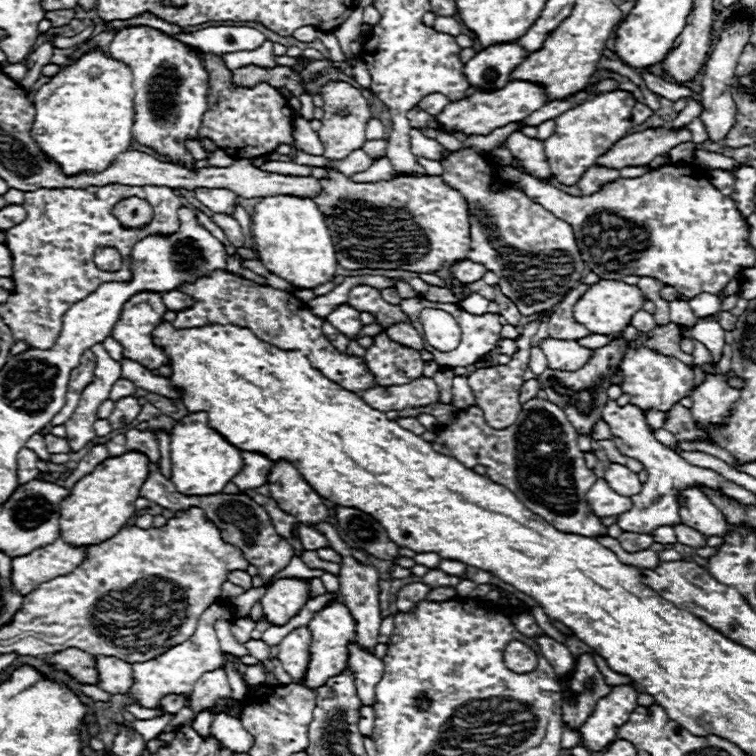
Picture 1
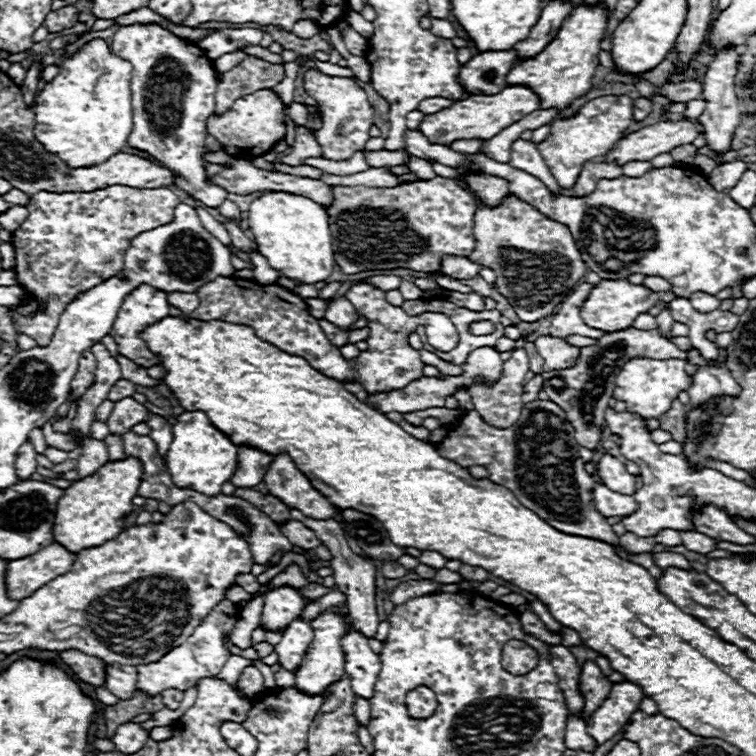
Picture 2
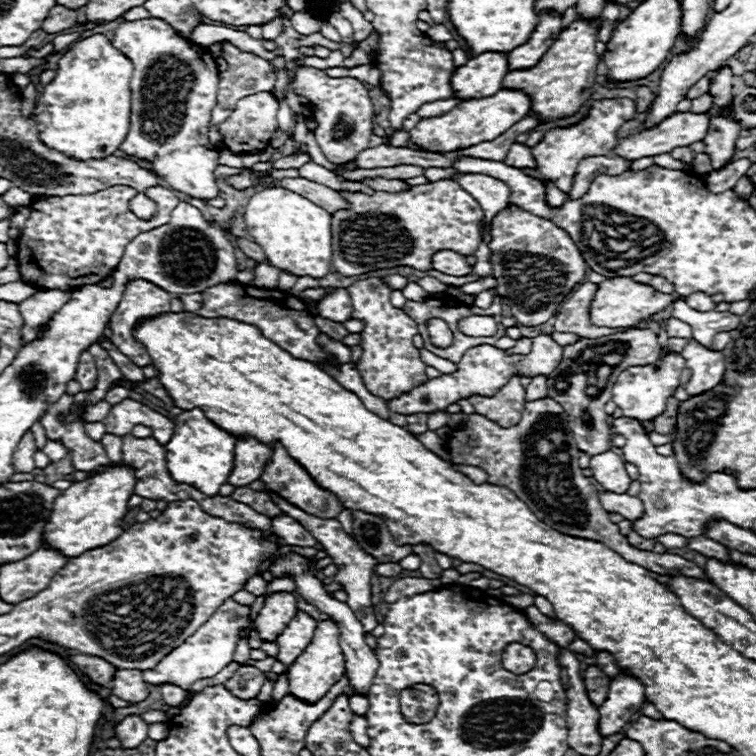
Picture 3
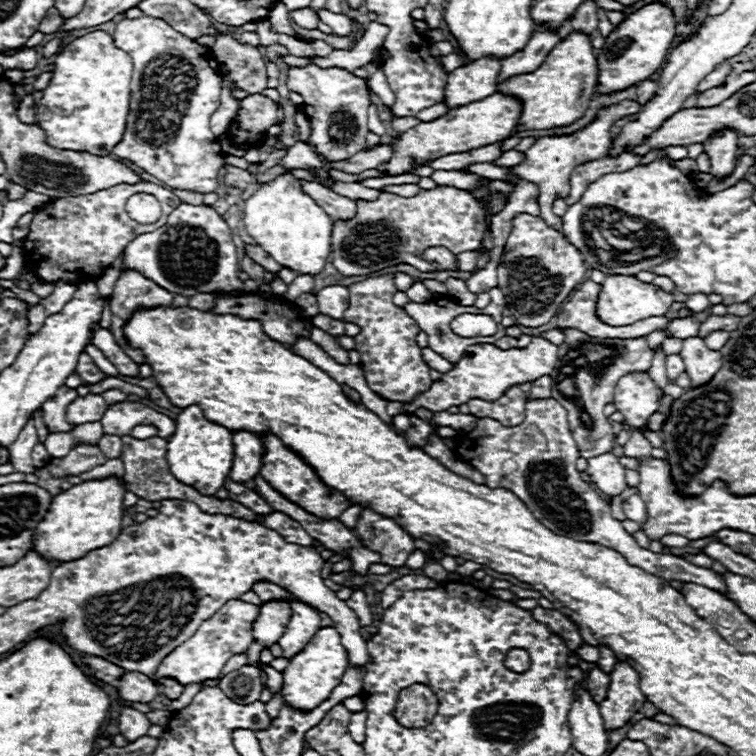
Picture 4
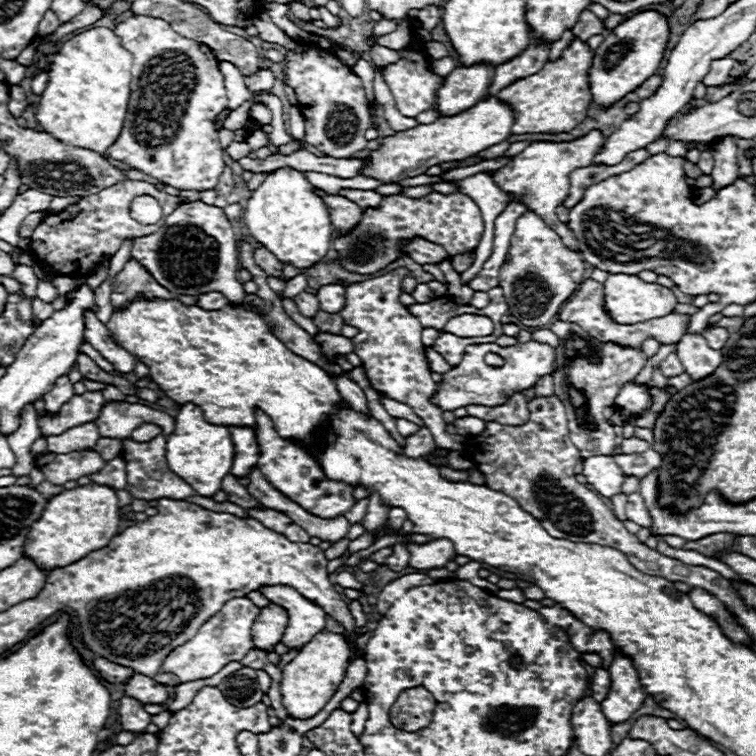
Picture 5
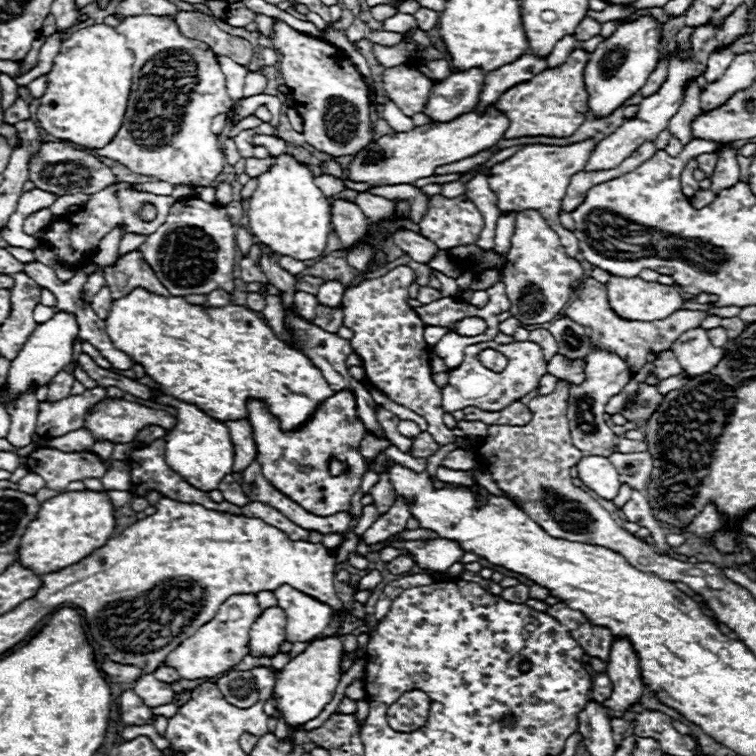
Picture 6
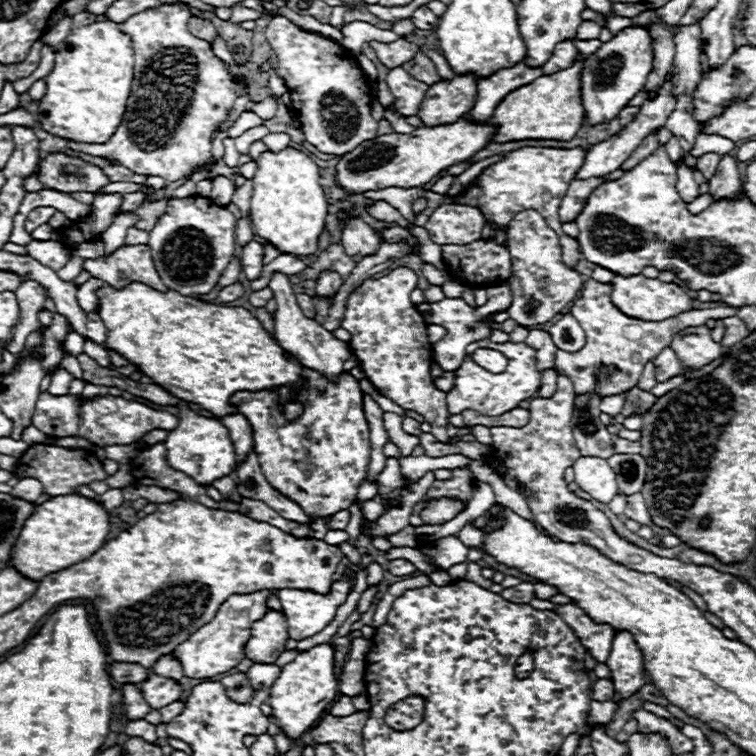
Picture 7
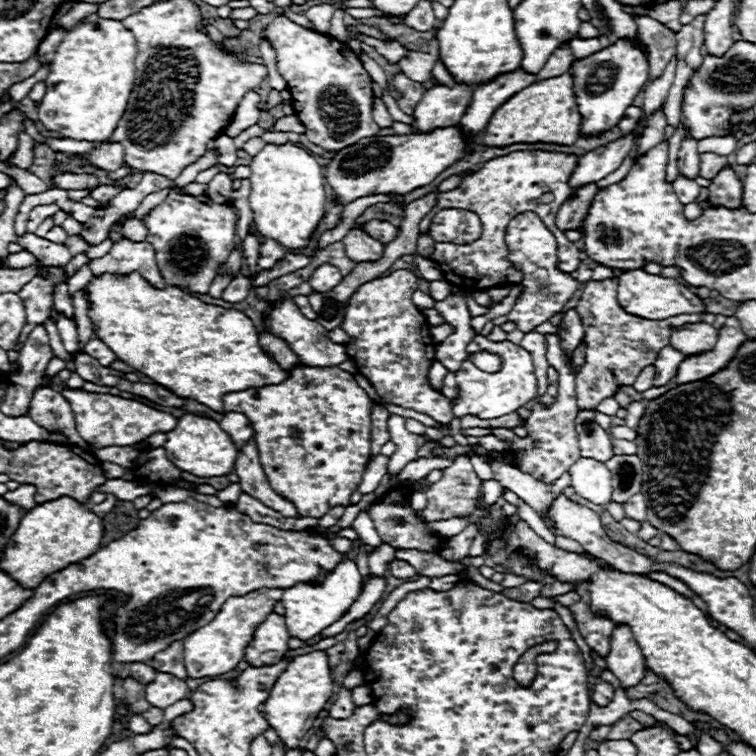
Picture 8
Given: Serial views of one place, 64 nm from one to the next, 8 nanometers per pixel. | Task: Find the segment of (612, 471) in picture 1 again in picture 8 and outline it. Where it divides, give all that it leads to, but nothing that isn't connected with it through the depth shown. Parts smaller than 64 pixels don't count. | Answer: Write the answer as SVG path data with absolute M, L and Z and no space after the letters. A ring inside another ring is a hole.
M578 458L568 472L572 480L570 486L578 496L590 500L592 504L610 502L612 476L610 470L606 470L606 464L592 458Z

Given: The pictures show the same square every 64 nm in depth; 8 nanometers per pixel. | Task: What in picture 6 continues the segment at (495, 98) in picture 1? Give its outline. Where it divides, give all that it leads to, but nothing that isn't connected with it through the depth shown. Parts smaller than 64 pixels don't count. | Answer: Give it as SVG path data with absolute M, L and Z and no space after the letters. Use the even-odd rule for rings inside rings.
M494 106L486 114L468 112L452 122L432 122L424 126L416 126L410 132L394 132L386 134L362 150L358 150L352 160L344 166L346 180L362 182L368 186L390 186L390 184L412 184L420 178L434 176L434 170L444 164L458 162L462 158L474 156L490 146L494 146L502 134L506 132L506 118L498 114Z

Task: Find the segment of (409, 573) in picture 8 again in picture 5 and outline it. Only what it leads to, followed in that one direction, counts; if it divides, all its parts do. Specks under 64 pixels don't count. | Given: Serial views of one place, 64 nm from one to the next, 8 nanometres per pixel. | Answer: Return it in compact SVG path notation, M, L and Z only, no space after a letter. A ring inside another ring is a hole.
M394 544L392 548L394 548L394 554L386 560L386 566L388 566L390 570L394 570L394 572L400 572L400 570L404 570L404 568L408 566L410 554L408 554L408 550L404 548L404 544Z

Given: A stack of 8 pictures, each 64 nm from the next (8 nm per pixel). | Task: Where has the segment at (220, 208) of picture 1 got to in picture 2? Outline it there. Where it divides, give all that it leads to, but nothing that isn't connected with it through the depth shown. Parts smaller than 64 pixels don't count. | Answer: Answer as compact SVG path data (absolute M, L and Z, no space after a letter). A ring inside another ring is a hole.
M132 24L132 26L120 26L114 34L114 40L110 48L120 56L126 58L132 64L132 132L126 142L126 146L136 148L140 152L148 152L160 166L170 168L176 176L176 188L188 192L202 204L216 208L222 200L226 200L228 192L222 190L216 184L208 184L208 174L204 168L202 154L210 152L204 146L206 138L206 120L214 114L214 94L216 94L216 72L212 68L210 58L202 48L198 48L194 42L182 40L174 36L170 30L166 30L160 24Z

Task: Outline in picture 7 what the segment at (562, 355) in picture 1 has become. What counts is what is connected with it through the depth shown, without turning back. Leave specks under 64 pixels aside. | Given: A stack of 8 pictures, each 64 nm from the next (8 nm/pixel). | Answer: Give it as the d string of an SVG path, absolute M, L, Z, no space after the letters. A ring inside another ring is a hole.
M478 340L478 342L472 342L466 350L468 350L466 352L468 358L454 372L454 376L456 376L454 388L446 394L450 414L462 414L464 410L476 410L476 412L480 412L484 416L500 416L504 412L514 410L522 400L528 400L538 392L542 374L536 370L536 352L534 352L534 348L526 346L524 342L520 342L520 344L514 344L514 342L496 344L496 342L490 342L490 340ZM478 348L492 348L492 350L502 352L508 358L506 370L500 372L500 374L490 374L488 370L474 364L470 360L470 356Z

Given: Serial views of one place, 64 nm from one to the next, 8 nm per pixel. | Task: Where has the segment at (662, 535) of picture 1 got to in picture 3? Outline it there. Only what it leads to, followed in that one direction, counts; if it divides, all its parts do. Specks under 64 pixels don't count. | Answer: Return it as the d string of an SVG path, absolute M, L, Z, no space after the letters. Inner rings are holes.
M664 534L662 538L656 538L660 544L664 544L666 548L682 548L686 546L686 538L678 536L678 534Z

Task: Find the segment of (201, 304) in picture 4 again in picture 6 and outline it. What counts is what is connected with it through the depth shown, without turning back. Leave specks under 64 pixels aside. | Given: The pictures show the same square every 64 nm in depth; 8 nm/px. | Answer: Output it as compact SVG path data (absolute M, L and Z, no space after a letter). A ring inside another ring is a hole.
M214 290L214 292L210 292L206 298L208 298L208 300L206 300L204 306L226 306L232 296L230 296L228 292L224 292L224 290Z

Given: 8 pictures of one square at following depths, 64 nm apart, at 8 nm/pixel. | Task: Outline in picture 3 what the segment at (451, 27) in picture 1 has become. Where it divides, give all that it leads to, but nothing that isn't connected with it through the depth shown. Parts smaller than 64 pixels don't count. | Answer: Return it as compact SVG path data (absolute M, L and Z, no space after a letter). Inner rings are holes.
M432 24L432 26L426 30L426 34L430 34L430 38L432 38L434 42L448 42L448 40L452 38L450 30L448 30L444 24Z

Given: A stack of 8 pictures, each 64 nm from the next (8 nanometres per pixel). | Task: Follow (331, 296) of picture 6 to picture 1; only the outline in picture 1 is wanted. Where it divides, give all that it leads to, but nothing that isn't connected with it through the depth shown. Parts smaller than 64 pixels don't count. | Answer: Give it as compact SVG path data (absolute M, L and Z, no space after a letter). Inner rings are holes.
M340 304L340 306L336 306L336 308L326 316L326 320L328 320L334 328L342 330L342 334L346 334L348 338L354 340L354 334L358 334L358 330L362 328L358 316L360 316L360 312L354 310L350 304Z

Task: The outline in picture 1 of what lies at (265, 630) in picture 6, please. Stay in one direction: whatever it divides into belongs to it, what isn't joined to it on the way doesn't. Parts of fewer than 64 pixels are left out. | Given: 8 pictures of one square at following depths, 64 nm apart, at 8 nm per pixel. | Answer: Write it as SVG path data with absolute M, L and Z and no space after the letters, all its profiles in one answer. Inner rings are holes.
M294 578L274 580L274 584L260 600L266 620L274 626L284 626L290 618L294 618L302 610L302 606L310 598L308 590L310 588L306 582Z

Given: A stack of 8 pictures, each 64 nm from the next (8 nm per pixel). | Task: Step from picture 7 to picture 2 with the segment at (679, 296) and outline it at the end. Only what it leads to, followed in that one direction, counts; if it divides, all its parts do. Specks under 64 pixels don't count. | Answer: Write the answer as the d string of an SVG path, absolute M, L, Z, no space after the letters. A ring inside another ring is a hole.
M602 280L598 286L594 286L594 290L590 292L588 302L582 306L582 318L588 326L604 330L604 332L614 332L614 330L624 330L630 328L634 324L634 320L638 318L638 314L648 312L650 308L658 306L658 304L668 304L676 298L674 292L652 292L650 288L642 286L642 284L630 284L628 280Z

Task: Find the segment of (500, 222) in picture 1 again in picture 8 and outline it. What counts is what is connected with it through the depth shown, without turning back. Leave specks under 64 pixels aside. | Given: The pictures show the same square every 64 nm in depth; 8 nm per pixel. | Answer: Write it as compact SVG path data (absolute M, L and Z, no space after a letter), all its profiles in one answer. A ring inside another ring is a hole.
M530 212L518 214L508 224L504 240L508 246L510 262L514 262L514 266L518 266L518 270L522 270L524 274L524 280L522 280L524 292L518 296L514 308L508 312L508 320L514 322L516 328L526 334L526 332L532 332L536 326L540 326L542 322L546 322L548 318L552 318L554 314L562 312L566 302L578 290L578 282L570 274L562 274L556 268L558 244L554 240L554 234L550 234L550 230L542 226L542 220L536 214L530 214Z

